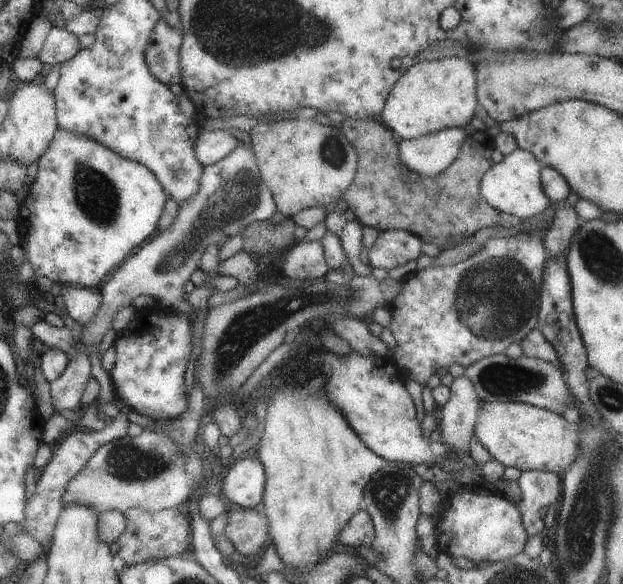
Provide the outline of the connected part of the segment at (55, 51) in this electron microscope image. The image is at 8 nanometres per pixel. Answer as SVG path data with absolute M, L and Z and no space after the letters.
M52 25L36 58L48 69L52 65L61 66L80 49L77 35L73 35L64 27L58 28Z

